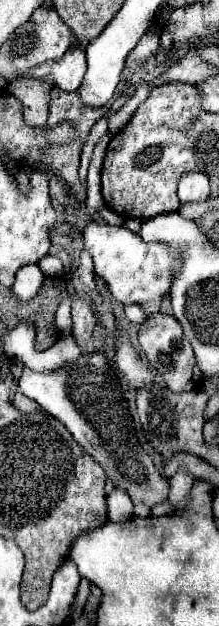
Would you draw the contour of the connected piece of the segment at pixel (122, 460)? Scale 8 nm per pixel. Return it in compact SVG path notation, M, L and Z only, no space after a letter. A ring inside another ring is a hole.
M105 353L83 355L61 369L45 373L23 369L17 387L23 395L39 403L41 409L59 419L71 431L73 439L103 467L107 479L111 479L115 487L127 489L133 501L141 501L147 507L167 501L169 479L155 471L151 457L147 457L145 449L139 445L127 399Z

